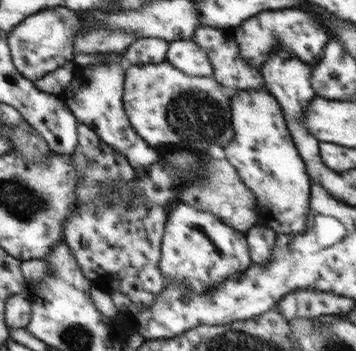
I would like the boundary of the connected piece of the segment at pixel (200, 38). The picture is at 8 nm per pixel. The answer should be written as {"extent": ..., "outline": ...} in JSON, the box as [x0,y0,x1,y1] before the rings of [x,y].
{"extent":[192,26,266,91],"outline":[[[201,26],[197,29],[196,33],[192,36],[193,42],[197,43],[201,49],[205,50],[205,53],[212,59],[212,68],[215,70],[212,73],[212,78],[221,83],[221,86],[231,91],[237,89],[237,91],[247,89],[266,89],[265,79],[259,67],[253,67],[249,65],[239,54],[239,46],[234,41],[233,29],[219,29],[211,28],[208,26]]]}

